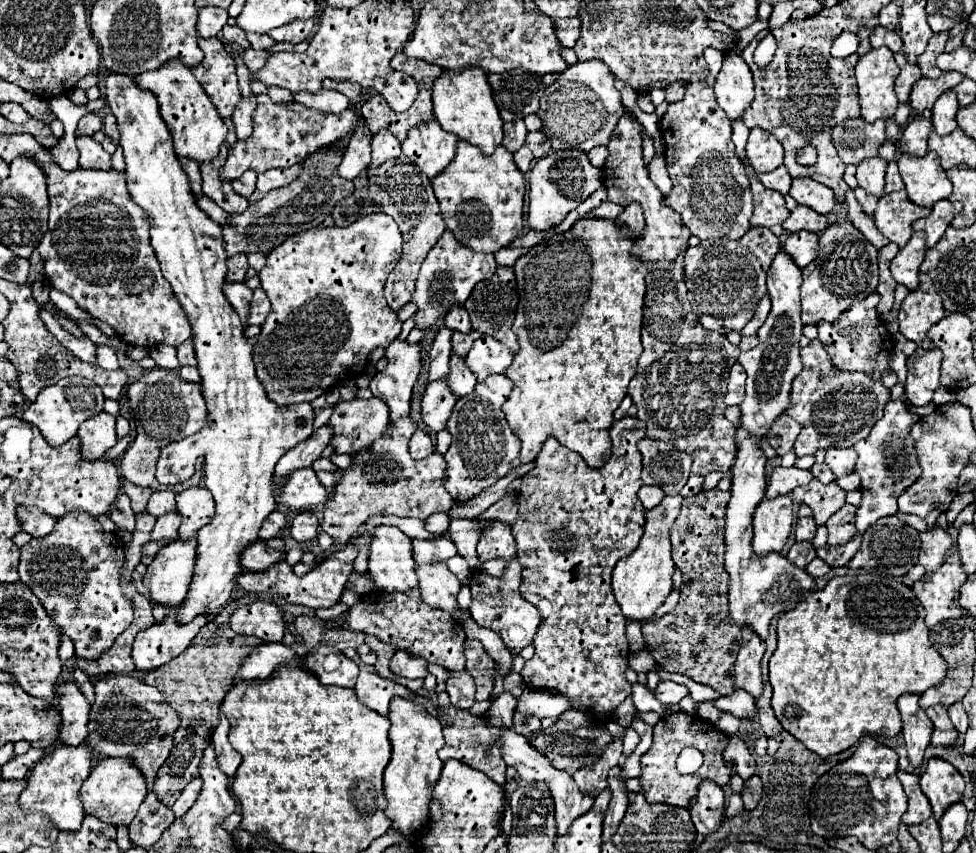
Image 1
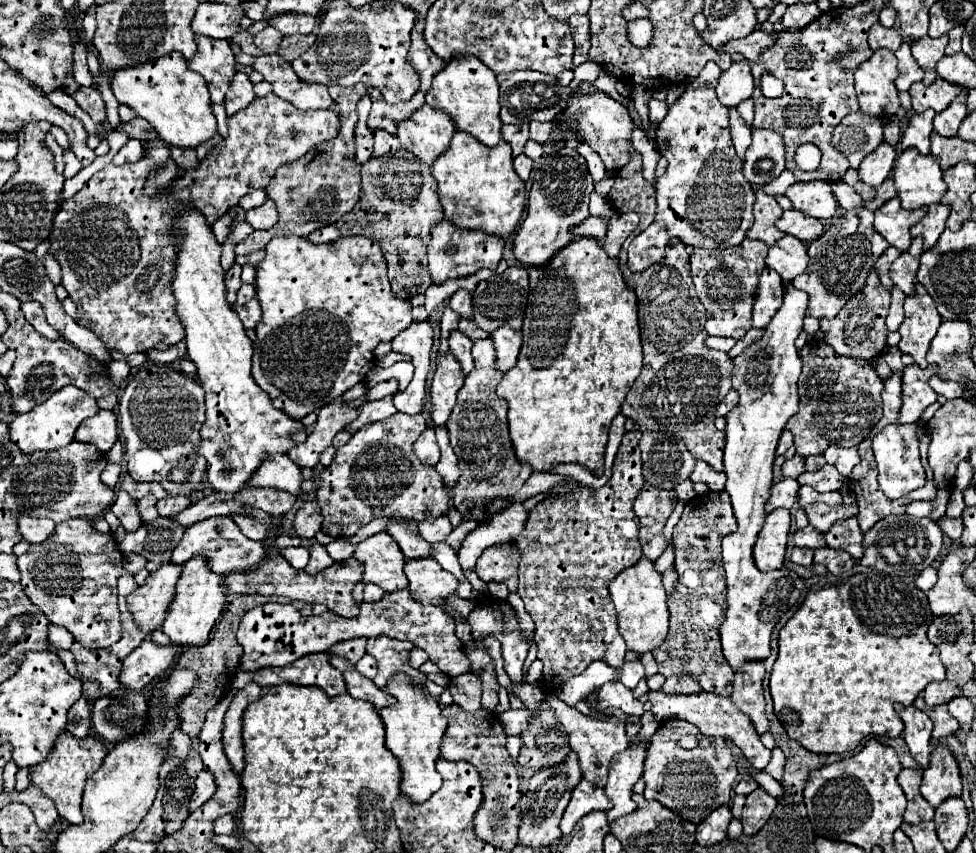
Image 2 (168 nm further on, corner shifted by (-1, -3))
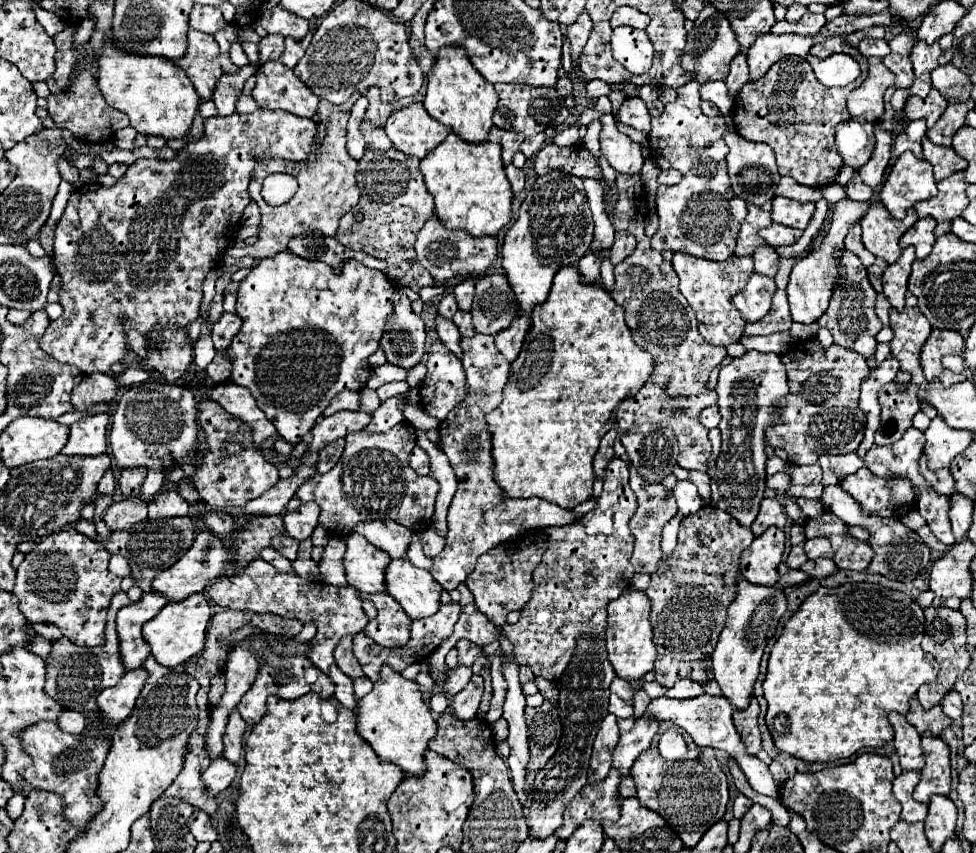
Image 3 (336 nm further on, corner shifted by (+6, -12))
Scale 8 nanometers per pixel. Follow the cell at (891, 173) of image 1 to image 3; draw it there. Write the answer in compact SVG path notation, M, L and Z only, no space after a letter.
M851 199L839 201L833 207L833 217L831 217L829 231L823 237L823 243L819 245L819 249L809 251L803 259L799 259L793 265L789 285L787 285L787 297L789 297L789 307L791 307L793 321L809 325L809 323L815 323L825 313L825 309L829 307L833 289L835 289L835 285L839 281L839 275L841 275L841 267L839 267L837 261L839 261L839 255L845 251L845 245L843 245L845 235L855 223L861 221L861 215L865 215L871 205L873 205L873 201L861 201L861 203L855 203Z

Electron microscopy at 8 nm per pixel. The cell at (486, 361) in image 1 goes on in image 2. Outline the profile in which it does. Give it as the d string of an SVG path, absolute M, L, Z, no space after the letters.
M504 324L496 332L492 332L492 338L496 344L496 354L498 354L496 364L502 368L502 372L514 368L516 360L518 360L520 346L522 346L522 332L512 330L508 324Z

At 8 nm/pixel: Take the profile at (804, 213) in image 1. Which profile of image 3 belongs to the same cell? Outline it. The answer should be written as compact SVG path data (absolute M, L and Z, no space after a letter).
M773 223L771 227L761 229L759 235L761 235L771 247L777 247L777 245L793 245L793 243L803 235L803 231L799 231L799 229L789 229L789 227L785 227L785 225Z

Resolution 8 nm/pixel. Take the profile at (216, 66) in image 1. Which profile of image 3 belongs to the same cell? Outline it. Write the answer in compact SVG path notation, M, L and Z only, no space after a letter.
M193 31L187 33L189 47L183 59L177 61L181 69L185 69L187 77L195 85L199 97L203 101L209 101L213 97L213 89L223 75L221 63L219 63L219 45L209 33Z

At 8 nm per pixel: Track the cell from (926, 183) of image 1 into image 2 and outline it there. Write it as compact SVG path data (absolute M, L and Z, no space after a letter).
M908 148L900 154L892 180L902 208L908 210L936 204L946 192L938 160L932 154L922 156L916 148Z

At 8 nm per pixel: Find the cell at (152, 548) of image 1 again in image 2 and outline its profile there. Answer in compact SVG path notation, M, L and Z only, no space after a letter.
M160 516L160 518L154 520L152 524L140 526L140 528L136 530L136 534L126 536L126 550L128 550L128 552L142 554L142 556L148 560L146 568L148 568L150 572L156 572L160 566L164 566L164 564L170 562L172 550L174 550L174 546L180 542L182 534L184 534L184 526L182 526L182 524L178 524L178 522L172 520L172 518L162 518L162 516Z

